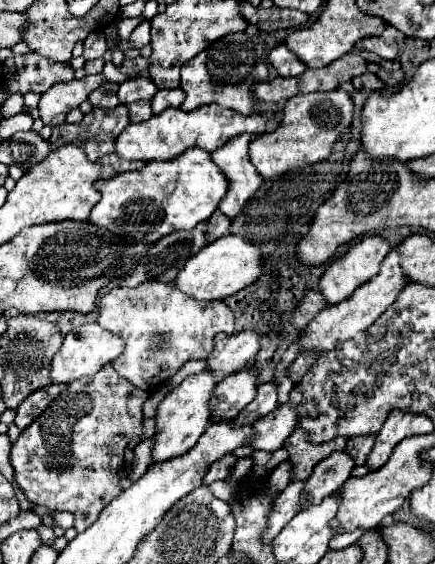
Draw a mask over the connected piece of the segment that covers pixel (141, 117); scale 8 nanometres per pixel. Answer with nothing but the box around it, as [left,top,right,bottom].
[128,101,154,123]

